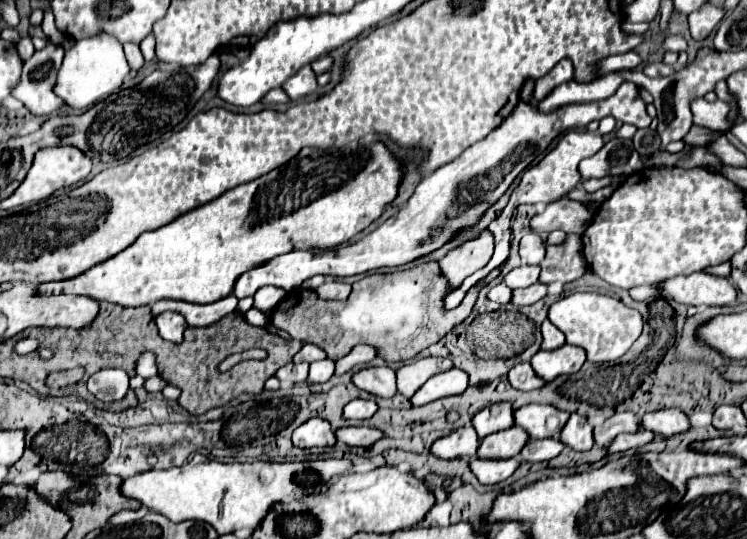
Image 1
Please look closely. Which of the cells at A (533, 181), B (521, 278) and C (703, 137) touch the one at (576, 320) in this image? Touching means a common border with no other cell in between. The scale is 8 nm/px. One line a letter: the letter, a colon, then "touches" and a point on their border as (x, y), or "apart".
A: apart
B: apart
C: apart

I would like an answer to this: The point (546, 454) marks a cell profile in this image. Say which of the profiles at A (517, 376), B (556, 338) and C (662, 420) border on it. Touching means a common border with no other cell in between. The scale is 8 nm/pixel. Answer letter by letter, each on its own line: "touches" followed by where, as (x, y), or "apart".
A: apart
B: apart
C: apart

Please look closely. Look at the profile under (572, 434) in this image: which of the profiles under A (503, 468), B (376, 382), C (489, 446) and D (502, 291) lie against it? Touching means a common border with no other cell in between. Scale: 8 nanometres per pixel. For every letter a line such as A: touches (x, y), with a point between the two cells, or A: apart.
A: apart
B: apart
C: apart
D: apart

